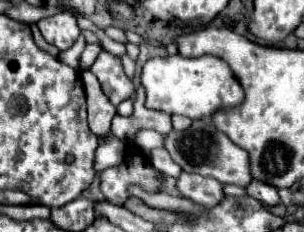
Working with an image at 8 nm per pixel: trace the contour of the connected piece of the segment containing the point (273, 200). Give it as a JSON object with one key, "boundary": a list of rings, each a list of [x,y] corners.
{"boundary":[[[252,181],[248,187],[246,187],[248,195],[258,199],[260,203],[264,203],[267,207],[273,207],[280,203],[280,195],[278,195],[278,189],[274,189],[272,185],[266,185],[262,181]]]}

